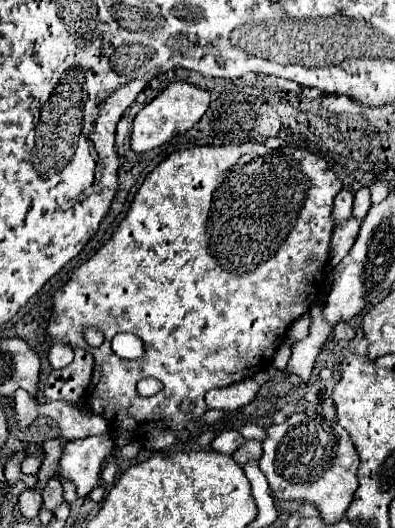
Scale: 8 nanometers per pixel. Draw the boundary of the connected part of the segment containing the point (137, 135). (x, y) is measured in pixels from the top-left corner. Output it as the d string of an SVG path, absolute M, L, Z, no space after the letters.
M171 82L159 96L155 96L133 120L133 132L131 132L131 148L135 152L147 152L151 148L157 148L171 140L175 134L185 132L197 124L197 120L207 112L209 108L209 92L189 84L189 82Z

